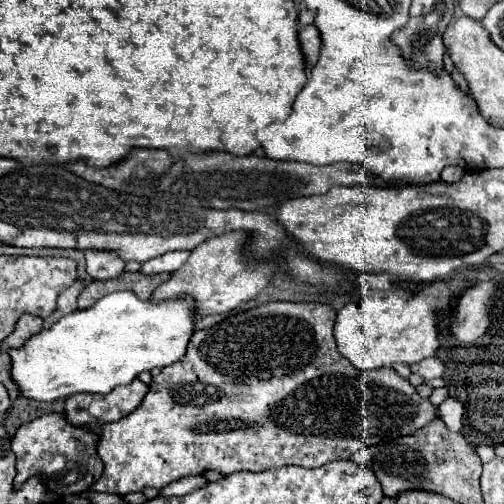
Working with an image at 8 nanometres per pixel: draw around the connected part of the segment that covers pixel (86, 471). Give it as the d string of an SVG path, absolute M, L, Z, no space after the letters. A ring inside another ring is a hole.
M60 413L42 415L30 423L20 425L16 435L12 437L12 451L18 457L18 475L14 479L16 489L30 477L44 477L48 493L56 497L88 491L92 487L92 481L96 481L104 469L104 465L100 467L102 461L96 453L96 433L70 425Z

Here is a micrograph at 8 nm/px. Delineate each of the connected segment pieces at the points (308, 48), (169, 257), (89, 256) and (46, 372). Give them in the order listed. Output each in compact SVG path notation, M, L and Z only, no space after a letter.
M308 25L308 27L300 29L300 43L302 43L302 51L304 51L308 67L316 65L318 55L320 55L320 45L322 45L318 29L314 25Z
M176 251L176 253L166 253L164 257L154 257L152 261L146 261L140 267L140 273L144 275L156 275L156 273L174 273L176 269L182 267L182 263L188 259L188 251Z
M86 251L86 271L92 279L114 279L122 275L124 261L110 251Z
M118 291L102 297L88 309L74 311L60 317L50 329L34 333L22 347L10 349L10 377L18 385L18 391L26 399L52 403L56 399L66 399L76 393L100 393L108 395L116 385L128 385L142 371L152 371L154 367L166 367L180 361L186 353L186 345L194 331L194 307L192 299L176 297L172 301L152 303L140 301L130 291Z

